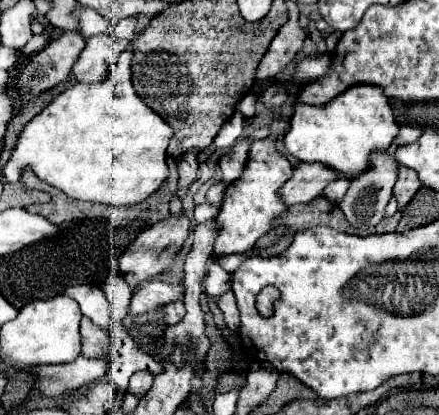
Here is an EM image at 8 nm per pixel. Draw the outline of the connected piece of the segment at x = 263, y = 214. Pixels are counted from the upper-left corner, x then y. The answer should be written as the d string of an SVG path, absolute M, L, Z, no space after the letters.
M253 147L249 151L245 171L225 191L221 211L215 219L217 223L215 251L221 251L221 255L231 255L253 249L257 239L261 239L273 229L273 221L287 211L287 205L281 199L279 191L291 175L293 165L285 155L273 151L271 147Z

